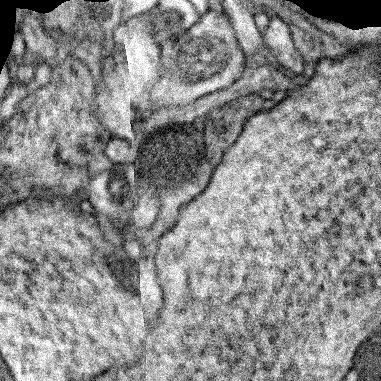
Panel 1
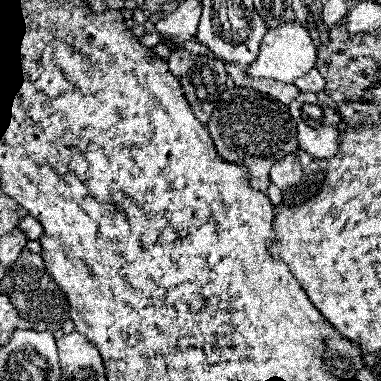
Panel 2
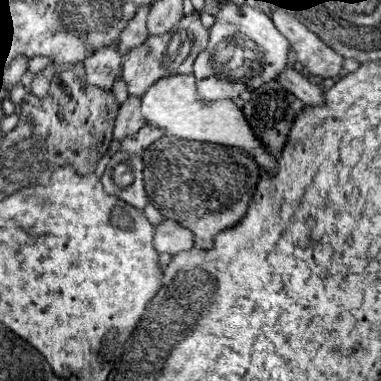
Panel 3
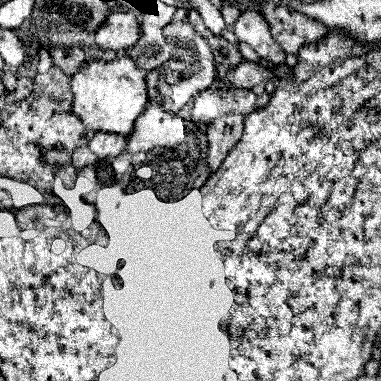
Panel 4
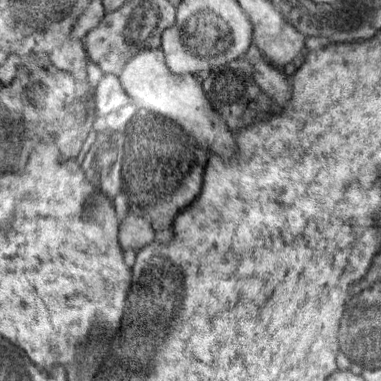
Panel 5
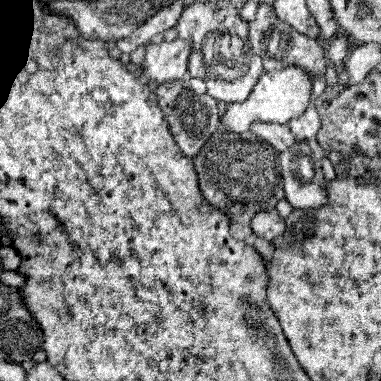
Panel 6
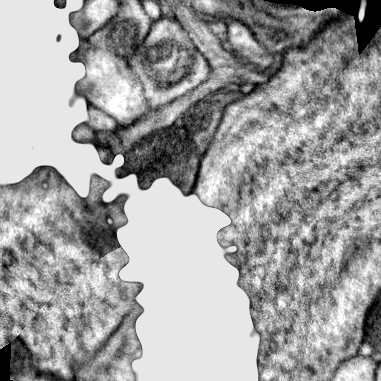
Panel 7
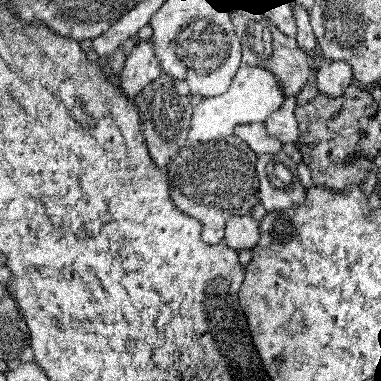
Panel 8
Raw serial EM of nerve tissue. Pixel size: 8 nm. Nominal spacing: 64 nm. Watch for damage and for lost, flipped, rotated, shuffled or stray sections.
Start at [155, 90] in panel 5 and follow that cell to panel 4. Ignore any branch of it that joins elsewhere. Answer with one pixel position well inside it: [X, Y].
[109, 96]

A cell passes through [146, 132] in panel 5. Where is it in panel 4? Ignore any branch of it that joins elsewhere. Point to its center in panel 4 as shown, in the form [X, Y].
[167, 188]

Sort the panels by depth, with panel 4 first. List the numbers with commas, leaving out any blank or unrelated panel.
4, 1, 7, 2, 6, 8, 3, 5

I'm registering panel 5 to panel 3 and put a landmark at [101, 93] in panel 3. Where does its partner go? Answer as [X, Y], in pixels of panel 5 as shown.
[72, 76]

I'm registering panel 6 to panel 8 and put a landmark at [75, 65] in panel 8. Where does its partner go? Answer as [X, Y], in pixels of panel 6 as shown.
[96, 62]

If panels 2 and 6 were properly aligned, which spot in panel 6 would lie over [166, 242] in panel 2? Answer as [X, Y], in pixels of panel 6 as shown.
[146, 272]

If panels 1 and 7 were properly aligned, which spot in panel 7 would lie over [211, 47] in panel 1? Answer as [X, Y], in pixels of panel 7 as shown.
[170, 54]

